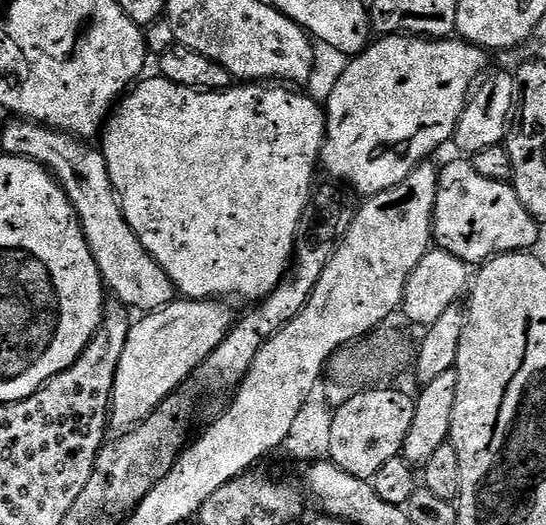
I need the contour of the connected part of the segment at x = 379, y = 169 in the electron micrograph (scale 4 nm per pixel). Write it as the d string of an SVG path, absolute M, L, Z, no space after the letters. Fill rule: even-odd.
M383 35L372 40L361 54L346 62L348 65L325 100L327 134L323 140L322 172L327 172L331 176L328 178L342 183L348 190L356 189L363 199L397 187L397 183L430 158L427 156L434 149L454 138L473 86L480 80L479 72L487 65L487 57L484 50L462 39Z

